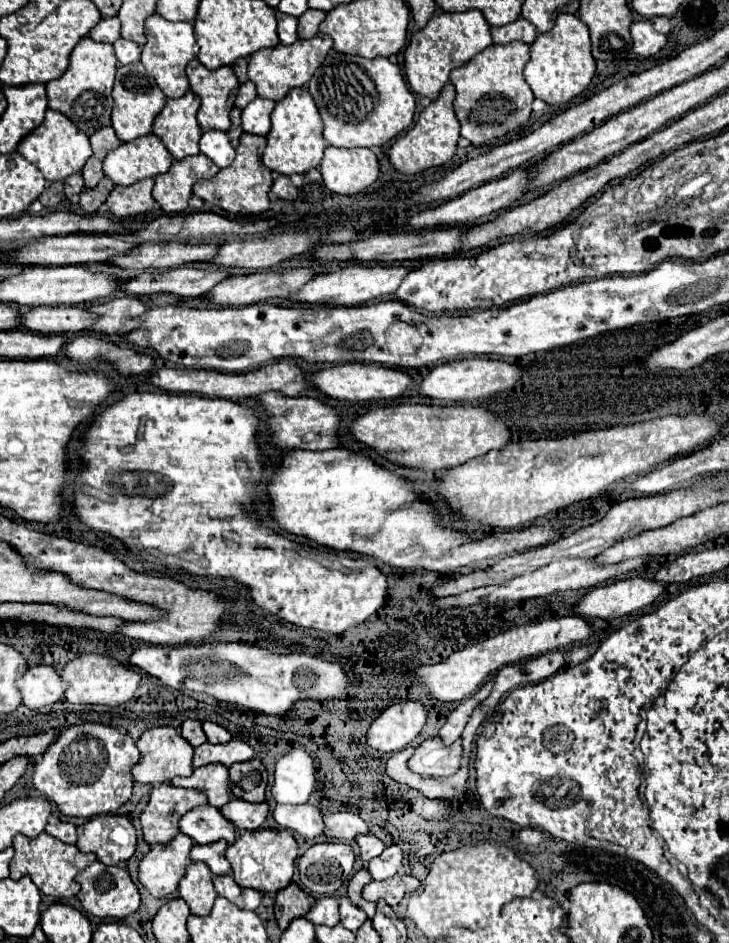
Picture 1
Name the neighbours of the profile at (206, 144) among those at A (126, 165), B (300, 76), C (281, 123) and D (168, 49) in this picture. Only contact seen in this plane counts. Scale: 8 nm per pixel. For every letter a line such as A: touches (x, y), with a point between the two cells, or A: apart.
A: apart
B: apart
C: apart
D: apart

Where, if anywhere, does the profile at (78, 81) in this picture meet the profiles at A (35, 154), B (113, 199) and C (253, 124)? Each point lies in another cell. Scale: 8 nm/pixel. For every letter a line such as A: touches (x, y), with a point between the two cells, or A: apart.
A: touches (70, 121)
B: apart
C: apart

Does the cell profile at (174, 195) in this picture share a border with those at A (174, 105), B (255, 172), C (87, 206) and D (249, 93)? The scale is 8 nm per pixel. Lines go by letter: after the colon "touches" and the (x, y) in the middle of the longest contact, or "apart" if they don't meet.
A: touches (186, 156)
B: touches (204, 178)
C: apart
D: apart

